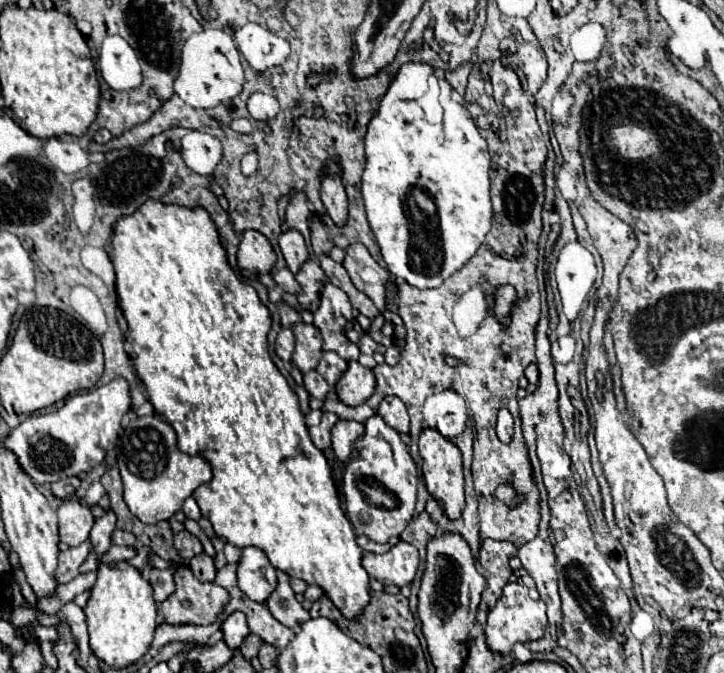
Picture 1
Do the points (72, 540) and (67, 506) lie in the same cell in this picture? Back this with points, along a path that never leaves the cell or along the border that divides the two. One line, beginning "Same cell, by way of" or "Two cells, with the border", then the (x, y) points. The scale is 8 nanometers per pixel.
Same cell, by way of (68, 523)

